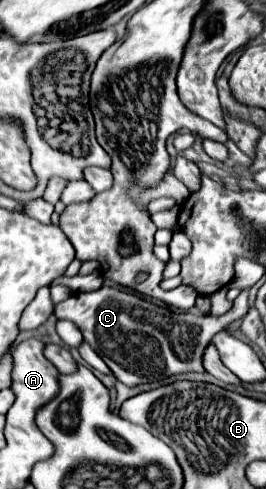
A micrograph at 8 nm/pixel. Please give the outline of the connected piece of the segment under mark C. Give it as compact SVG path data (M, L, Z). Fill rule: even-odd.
M102 286L94 292L76 292L68 300L54 306L58 320L70 320L78 326L84 340L108 364L112 374L126 386L136 386L184 372L204 372L202 354L216 332L230 322L240 320L248 312L248 290L242 290L234 306L224 316L196 316L160 308L136 294L124 292L116 286Z

